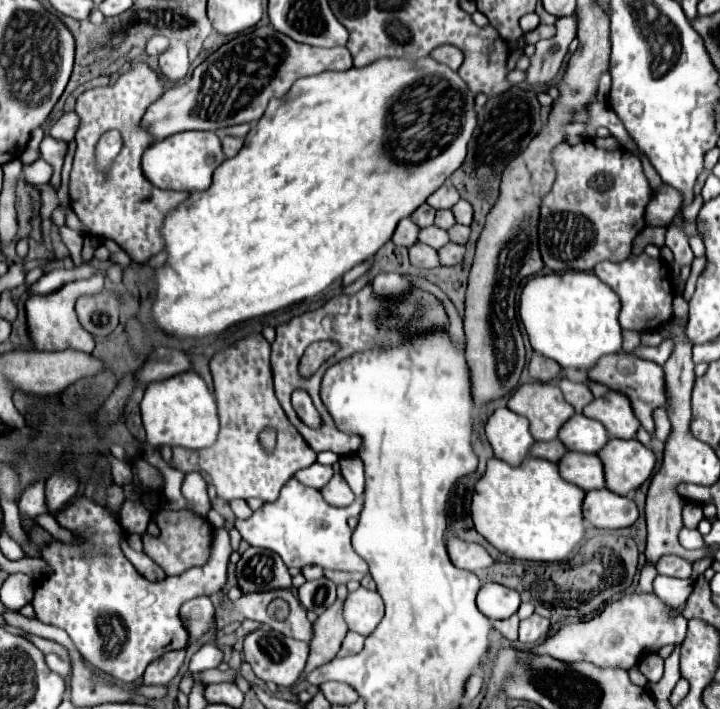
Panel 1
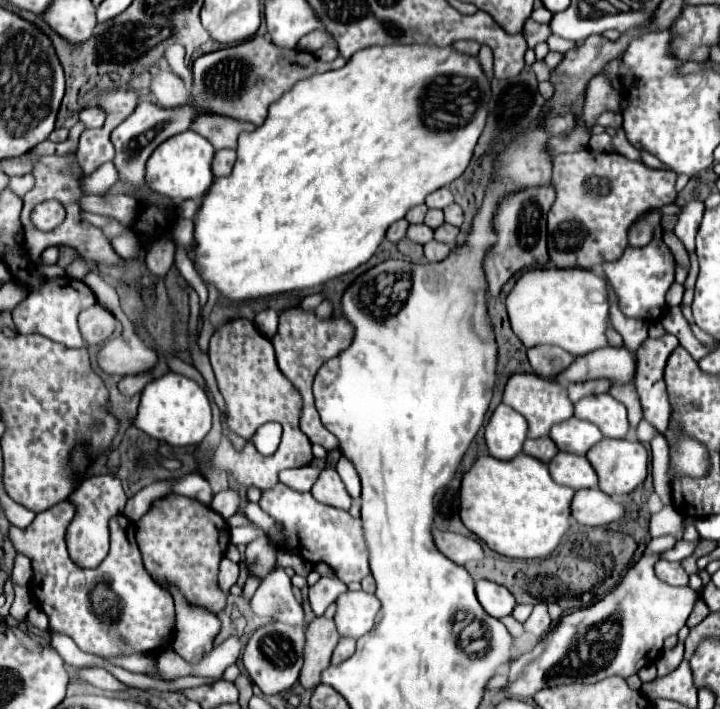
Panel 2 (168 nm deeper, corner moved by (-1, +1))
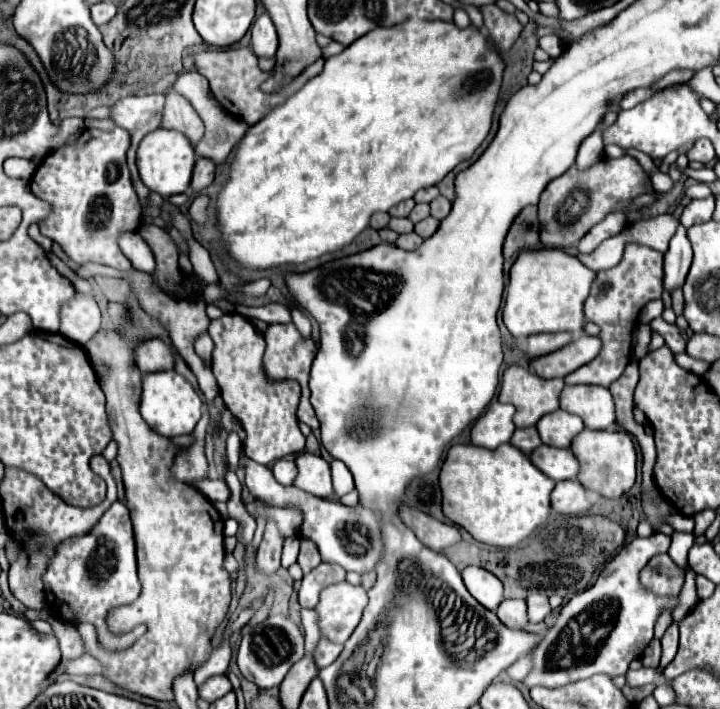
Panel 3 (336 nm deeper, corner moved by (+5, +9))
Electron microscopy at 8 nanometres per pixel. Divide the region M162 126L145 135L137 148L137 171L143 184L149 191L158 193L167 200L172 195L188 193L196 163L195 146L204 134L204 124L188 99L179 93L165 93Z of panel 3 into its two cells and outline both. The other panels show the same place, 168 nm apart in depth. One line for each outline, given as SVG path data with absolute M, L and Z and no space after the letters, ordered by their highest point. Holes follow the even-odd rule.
M165 93L162 126L164 129L177 131L189 139L193 147L197 146L204 134L204 124L193 109L188 99L179 93Z
M163 126L158 127L143 137L136 152L139 177L149 191L158 193L165 200L172 195L188 193L197 156L185 135L164 129Z

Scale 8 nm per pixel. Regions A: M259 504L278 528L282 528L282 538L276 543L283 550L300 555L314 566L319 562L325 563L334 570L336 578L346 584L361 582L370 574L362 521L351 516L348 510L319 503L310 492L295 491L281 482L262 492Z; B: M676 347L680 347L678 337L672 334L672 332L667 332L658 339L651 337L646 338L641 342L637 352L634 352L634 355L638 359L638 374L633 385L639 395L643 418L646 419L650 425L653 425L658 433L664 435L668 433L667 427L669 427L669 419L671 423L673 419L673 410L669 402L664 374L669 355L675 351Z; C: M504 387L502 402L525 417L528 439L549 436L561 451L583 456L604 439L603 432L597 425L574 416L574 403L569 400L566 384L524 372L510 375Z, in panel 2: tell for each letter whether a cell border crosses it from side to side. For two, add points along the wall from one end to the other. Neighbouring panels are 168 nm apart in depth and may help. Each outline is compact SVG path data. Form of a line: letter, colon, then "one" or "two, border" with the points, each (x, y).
A: one
B: one
C: two, border (573, 416), (558, 422), (550, 430), (549, 435)

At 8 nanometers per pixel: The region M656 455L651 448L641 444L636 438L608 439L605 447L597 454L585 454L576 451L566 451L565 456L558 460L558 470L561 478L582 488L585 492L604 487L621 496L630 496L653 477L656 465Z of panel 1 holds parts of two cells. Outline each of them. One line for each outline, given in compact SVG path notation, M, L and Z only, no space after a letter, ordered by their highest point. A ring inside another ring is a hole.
M636 438L608 439L596 454L605 470L605 487L621 496L630 496L653 477L656 455Z
M566 451L557 465L561 478L582 488L584 493L605 487L605 470L596 454Z

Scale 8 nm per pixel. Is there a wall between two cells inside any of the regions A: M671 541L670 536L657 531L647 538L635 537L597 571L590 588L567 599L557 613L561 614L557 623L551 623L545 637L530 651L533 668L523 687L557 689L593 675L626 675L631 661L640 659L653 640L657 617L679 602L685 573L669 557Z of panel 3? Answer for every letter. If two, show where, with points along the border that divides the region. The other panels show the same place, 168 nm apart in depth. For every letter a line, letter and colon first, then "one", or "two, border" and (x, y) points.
A: two, border (667, 553), (655, 554), (638, 573), (638, 580), (646, 590), (655, 594), (677, 596)

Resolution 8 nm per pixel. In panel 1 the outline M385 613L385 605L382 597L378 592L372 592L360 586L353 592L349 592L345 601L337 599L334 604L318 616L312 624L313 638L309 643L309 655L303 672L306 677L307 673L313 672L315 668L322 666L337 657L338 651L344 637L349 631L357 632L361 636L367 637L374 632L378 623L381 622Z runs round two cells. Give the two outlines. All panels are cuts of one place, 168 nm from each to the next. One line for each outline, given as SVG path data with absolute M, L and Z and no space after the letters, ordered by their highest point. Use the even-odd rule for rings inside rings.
M360 586L349 592L343 601L343 617L348 630L367 637L374 632L385 613L385 605L378 592Z
M337 599L334 604L324 611L321 616L318 616L315 622L312 624L313 638L309 643L309 655L303 672L303 676L306 677L307 673L313 672L315 668L322 666L332 659L337 657L338 651L344 637L349 632L348 625L346 625L345 618L343 617L343 601Z

